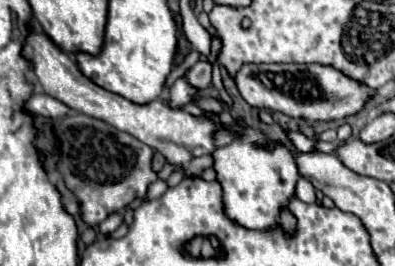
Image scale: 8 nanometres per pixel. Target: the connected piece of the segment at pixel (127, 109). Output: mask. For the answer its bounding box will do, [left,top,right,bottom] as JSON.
[21,26,233,166]

